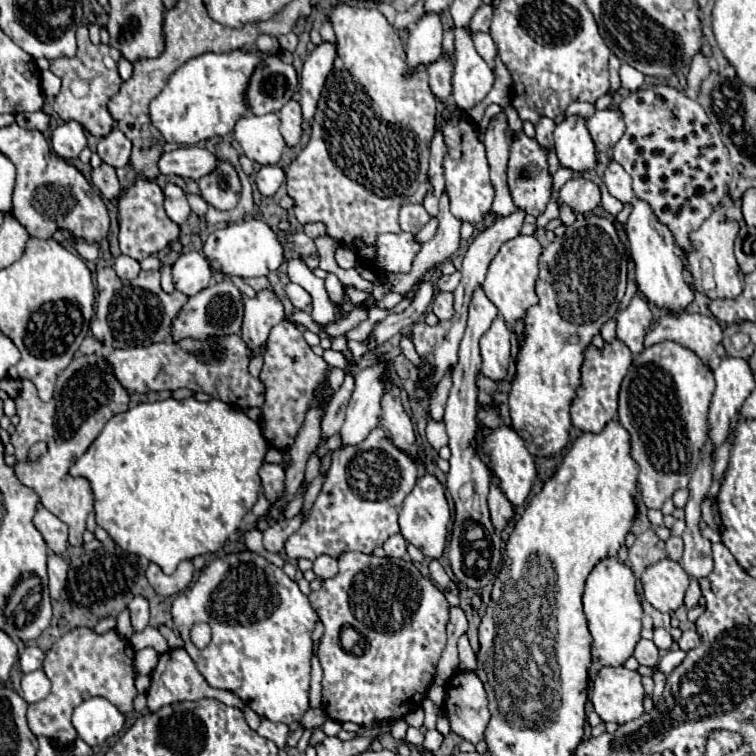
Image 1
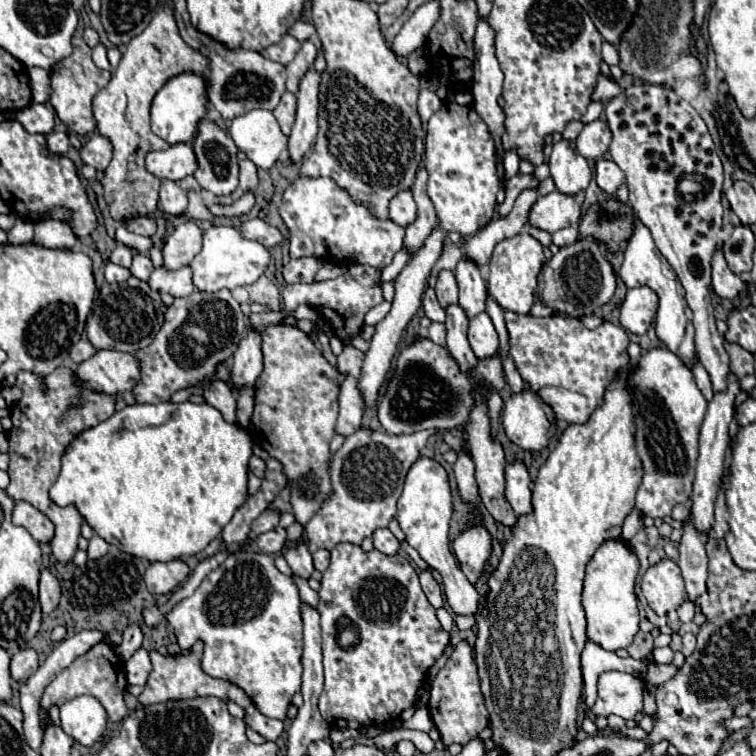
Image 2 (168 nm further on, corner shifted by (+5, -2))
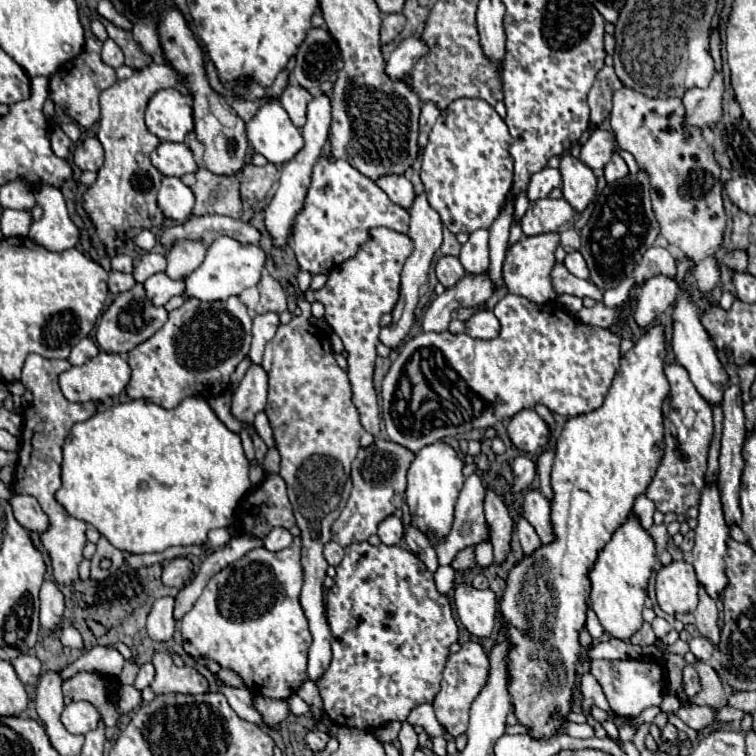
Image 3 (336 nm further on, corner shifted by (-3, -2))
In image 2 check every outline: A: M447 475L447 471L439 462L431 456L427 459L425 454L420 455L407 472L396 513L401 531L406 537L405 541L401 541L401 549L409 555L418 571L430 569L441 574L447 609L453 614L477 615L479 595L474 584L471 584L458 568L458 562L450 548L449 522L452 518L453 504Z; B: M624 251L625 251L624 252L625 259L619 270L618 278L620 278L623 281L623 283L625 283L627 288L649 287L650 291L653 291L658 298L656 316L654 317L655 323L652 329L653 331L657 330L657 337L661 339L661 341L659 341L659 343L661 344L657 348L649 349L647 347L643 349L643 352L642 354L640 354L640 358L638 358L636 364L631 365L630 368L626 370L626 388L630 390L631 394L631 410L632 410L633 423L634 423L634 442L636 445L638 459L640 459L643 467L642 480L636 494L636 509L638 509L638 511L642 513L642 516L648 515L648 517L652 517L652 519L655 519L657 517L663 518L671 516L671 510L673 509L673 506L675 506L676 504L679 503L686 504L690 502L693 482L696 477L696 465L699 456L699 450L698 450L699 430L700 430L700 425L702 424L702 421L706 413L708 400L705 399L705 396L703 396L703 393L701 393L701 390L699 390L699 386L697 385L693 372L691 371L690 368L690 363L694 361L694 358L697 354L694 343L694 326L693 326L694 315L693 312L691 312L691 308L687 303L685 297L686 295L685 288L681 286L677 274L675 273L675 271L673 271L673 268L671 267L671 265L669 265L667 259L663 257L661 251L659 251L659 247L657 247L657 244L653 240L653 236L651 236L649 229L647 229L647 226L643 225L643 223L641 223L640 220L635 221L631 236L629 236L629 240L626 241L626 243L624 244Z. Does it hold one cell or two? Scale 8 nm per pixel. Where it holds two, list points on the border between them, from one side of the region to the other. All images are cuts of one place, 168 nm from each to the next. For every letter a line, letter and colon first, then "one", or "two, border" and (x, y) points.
A: two, border (406, 540), (418, 554), (430, 568)
B: two, border (660, 344), (674, 352), (689, 366)

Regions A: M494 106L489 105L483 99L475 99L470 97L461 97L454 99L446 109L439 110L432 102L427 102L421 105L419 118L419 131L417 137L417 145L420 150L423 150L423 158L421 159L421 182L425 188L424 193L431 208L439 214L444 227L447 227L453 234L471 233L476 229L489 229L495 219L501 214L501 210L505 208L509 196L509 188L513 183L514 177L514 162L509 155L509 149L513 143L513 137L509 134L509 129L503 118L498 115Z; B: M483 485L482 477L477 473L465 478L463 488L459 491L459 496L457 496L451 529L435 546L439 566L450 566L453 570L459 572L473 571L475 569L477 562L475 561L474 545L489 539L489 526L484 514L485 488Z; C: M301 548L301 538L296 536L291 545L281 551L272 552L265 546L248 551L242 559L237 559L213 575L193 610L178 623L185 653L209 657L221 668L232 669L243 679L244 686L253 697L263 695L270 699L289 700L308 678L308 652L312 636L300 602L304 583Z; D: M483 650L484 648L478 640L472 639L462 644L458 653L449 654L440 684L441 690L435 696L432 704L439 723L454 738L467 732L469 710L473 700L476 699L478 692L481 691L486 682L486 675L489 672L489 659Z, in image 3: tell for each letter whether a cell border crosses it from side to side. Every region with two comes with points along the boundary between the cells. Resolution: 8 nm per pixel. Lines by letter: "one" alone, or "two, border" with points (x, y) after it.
A: two, border (440, 110), (428, 132), (427, 142), (423, 150)
B: two, border (474, 544), (465, 545), (453, 557), (449, 563), (450, 565)
C: one
D: one

